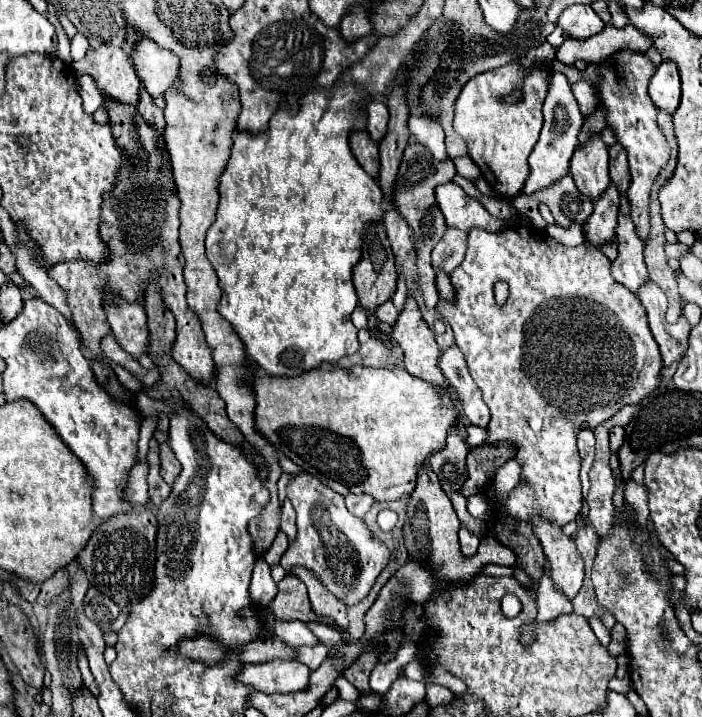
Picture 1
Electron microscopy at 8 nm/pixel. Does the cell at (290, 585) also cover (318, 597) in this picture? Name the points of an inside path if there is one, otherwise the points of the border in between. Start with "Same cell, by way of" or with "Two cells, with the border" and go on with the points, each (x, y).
Two cells, with the border (295, 574), (302, 580), (302, 582), (304, 582), (308, 590), (308, 598), (310, 600), (312, 610), (318, 617)

